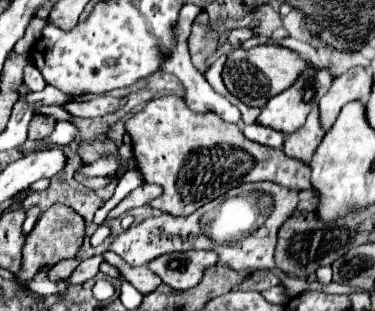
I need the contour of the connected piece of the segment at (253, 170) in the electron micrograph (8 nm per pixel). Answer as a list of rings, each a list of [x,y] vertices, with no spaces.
[[[179,95],[151,99],[125,123],[125,131],[131,137],[133,157],[143,181],[163,187],[163,195],[149,205],[175,217],[191,215],[241,183],[275,181],[295,191],[311,189],[311,167],[307,163],[285,155],[281,149],[249,141],[237,125],[225,123],[215,113],[197,115],[189,111]]]

